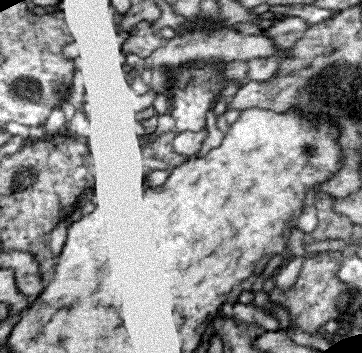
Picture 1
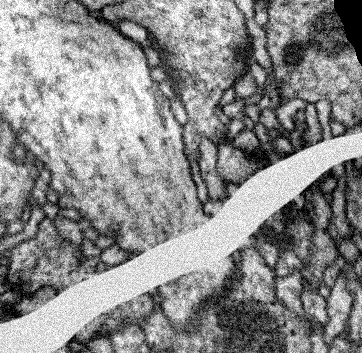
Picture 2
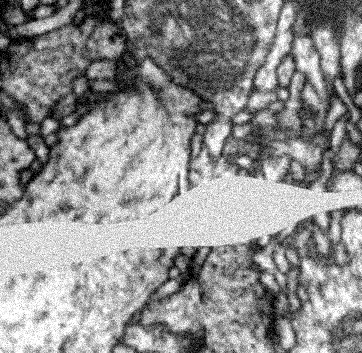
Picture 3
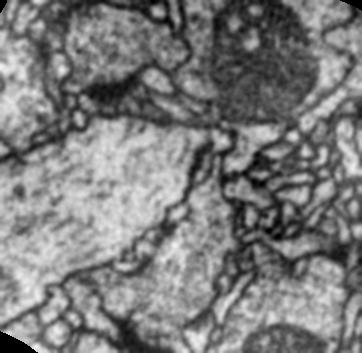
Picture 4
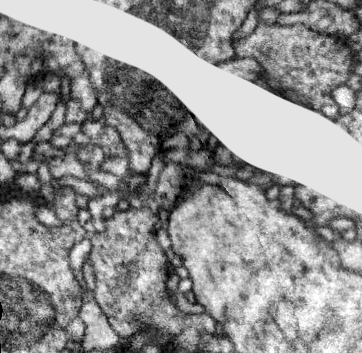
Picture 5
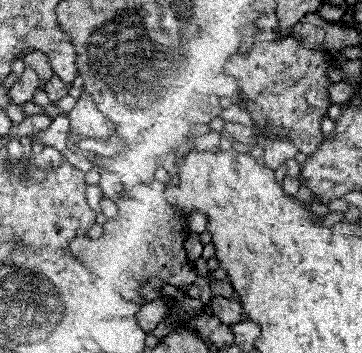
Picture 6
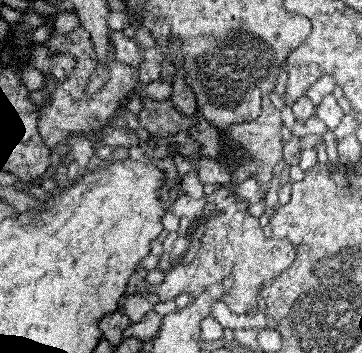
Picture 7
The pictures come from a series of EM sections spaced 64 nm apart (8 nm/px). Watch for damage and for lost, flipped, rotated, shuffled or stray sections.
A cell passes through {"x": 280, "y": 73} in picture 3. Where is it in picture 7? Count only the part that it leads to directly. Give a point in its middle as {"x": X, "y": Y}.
{"x": 302, "y": 110}

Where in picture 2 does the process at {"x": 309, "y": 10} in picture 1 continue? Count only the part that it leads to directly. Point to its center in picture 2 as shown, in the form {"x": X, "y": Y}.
{"x": 338, "y": 305}

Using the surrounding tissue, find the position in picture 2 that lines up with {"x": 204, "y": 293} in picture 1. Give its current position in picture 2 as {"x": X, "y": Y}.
{"x": 57, "y": 148}

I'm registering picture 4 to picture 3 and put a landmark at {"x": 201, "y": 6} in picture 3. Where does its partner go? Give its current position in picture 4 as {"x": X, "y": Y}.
{"x": 278, "y": 25}

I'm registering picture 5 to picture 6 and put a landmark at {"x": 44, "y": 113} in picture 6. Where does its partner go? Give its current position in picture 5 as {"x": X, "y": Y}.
{"x": 61, "y": 143}

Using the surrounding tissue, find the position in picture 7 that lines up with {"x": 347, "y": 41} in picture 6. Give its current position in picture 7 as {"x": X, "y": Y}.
{"x": 27, "y": 24}

